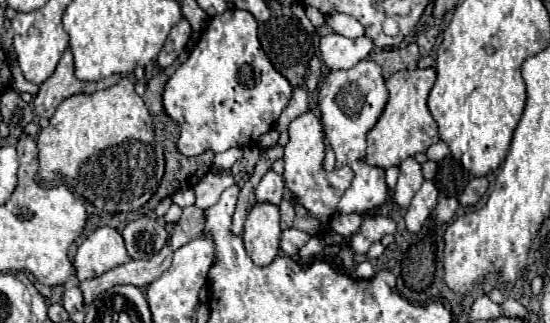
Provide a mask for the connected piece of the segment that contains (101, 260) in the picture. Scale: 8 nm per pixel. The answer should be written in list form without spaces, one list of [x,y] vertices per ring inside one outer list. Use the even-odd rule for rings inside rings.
[[[99,227],[79,245],[75,253],[75,277],[79,281],[93,279],[127,261],[131,261],[131,257],[125,251],[119,231],[111,227]]]

